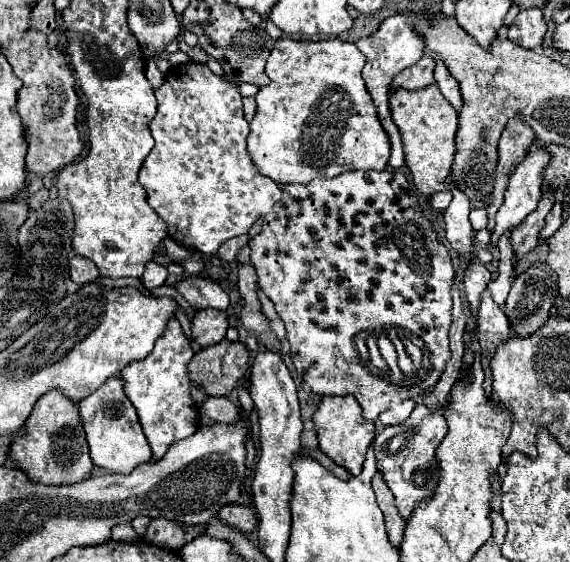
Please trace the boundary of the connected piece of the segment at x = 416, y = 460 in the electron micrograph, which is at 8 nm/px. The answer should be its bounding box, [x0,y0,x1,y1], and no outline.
[374,405,448,519]

